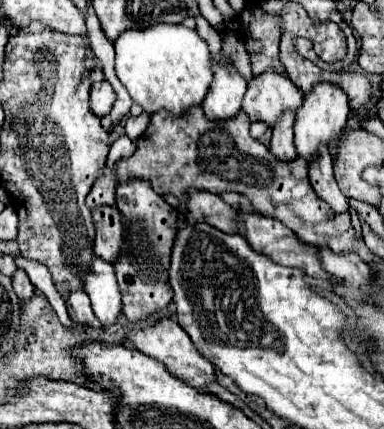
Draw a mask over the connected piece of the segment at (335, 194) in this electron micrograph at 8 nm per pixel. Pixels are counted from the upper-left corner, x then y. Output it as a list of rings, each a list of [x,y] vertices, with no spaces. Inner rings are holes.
[[[323,151],[323,155],[319,155],[319,163],[311,163],[309,167],[309,181],[315,193],[331,205],[333,213],[343,213],[343,211],[349,211],[349,201],[337,187],[331,161],[333,161],[331,153]]]

